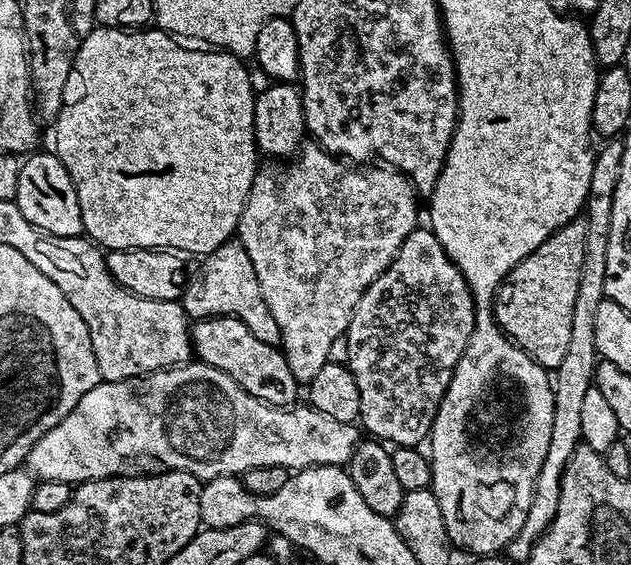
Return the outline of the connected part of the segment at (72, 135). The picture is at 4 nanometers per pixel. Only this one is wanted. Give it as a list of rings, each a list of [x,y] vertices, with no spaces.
[[[101,26],[94,28],[80,39],[77,55],[73,58],[72,82],[68,87],[68,97],[62,101],[61,110],[55,119],[57,126],[53,138],[57,141],[57,159],[67,168],[79,196],[79,212],[83,216],[84,233],[98,247],[110,250],[176,250],[186,255],[204,256],[210,254],[219,244],[234,237],[239,216],[249,199],[251,184],[259,169],[259,151],[253,127],[253,100],[255,89],[249,79],[246,63],[234,54],[220,48],[197,48],[188,50],[176,37],[170,36],[160,28],[114,28]]]

